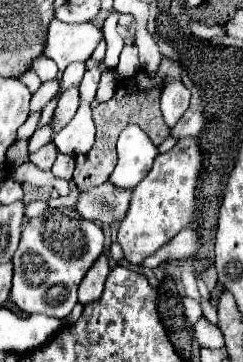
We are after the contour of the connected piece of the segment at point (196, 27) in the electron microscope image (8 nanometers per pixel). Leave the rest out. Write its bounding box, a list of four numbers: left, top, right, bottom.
[189,21,225,40]

